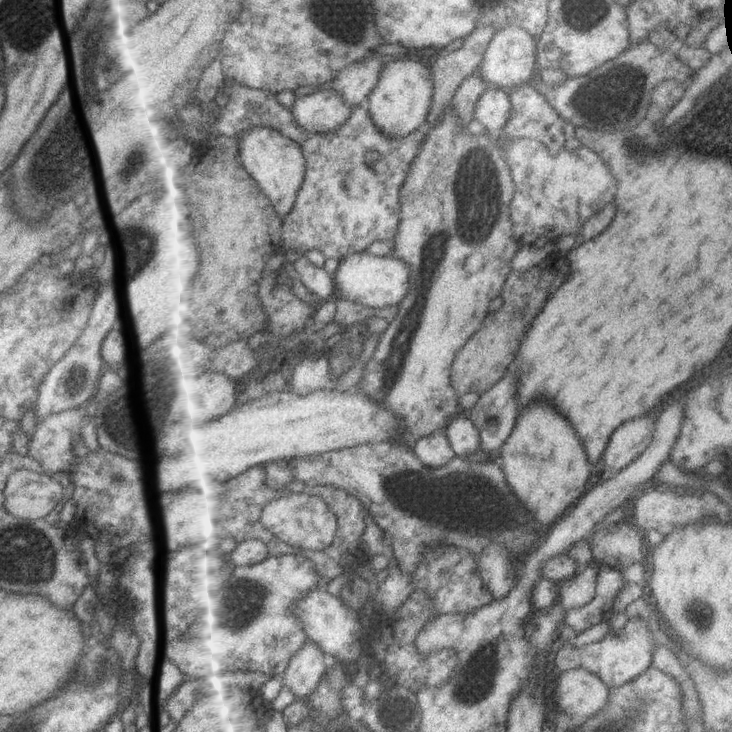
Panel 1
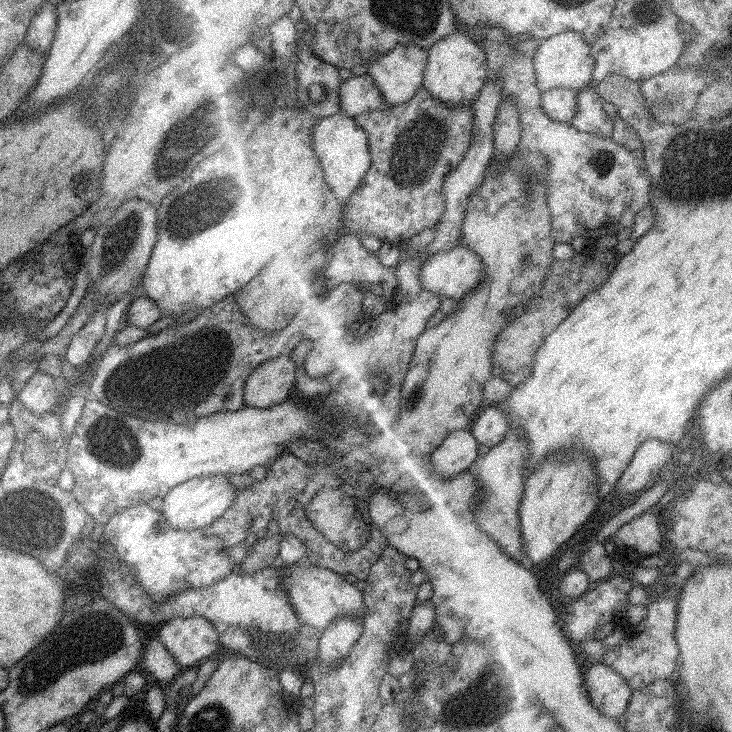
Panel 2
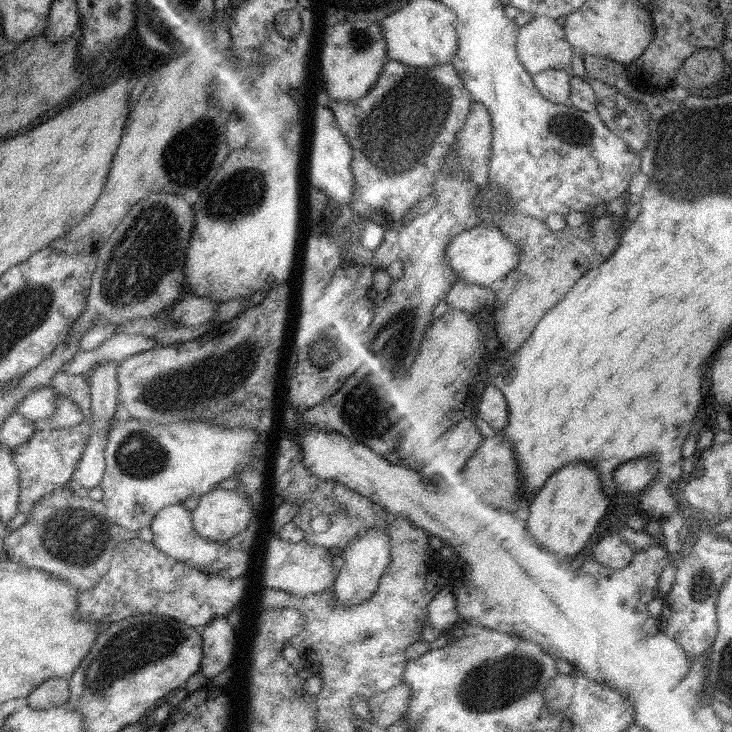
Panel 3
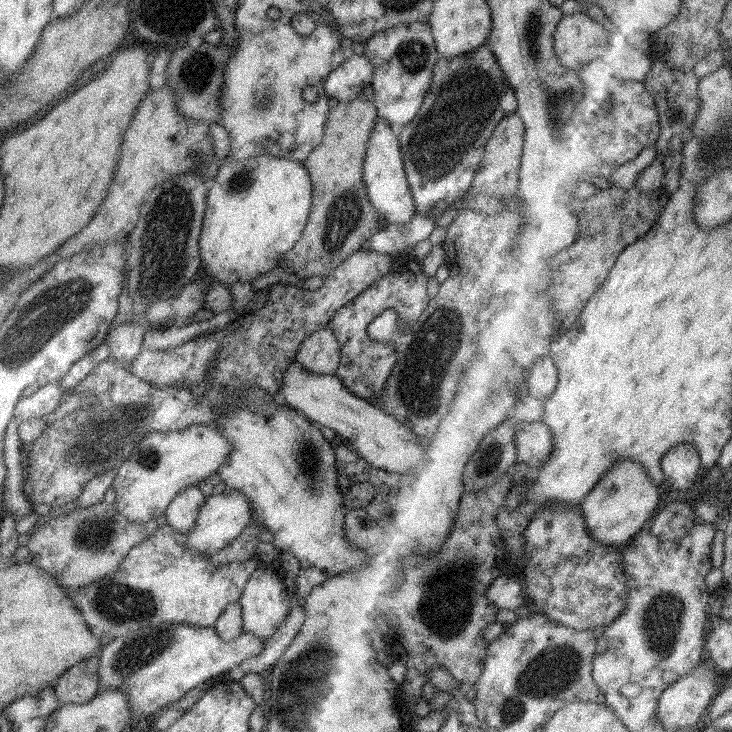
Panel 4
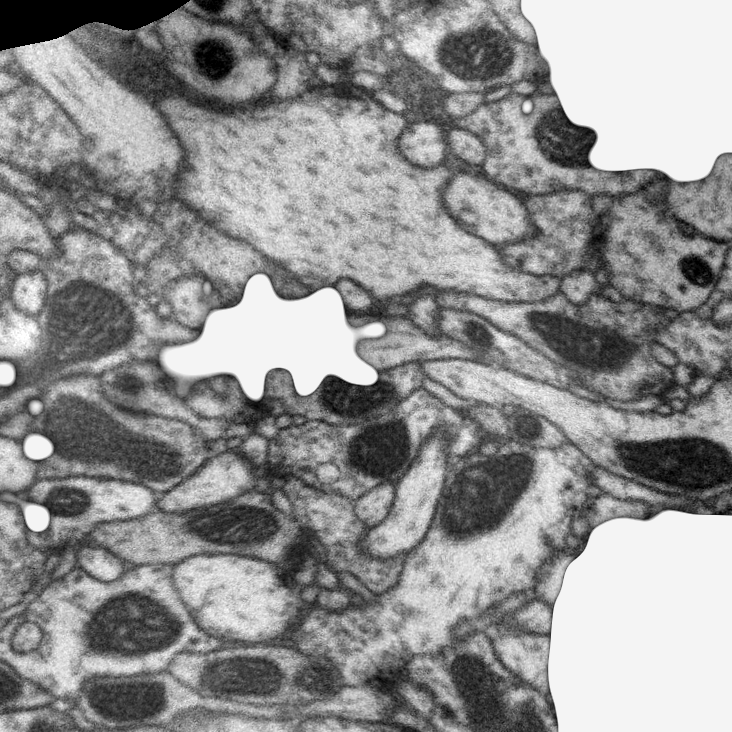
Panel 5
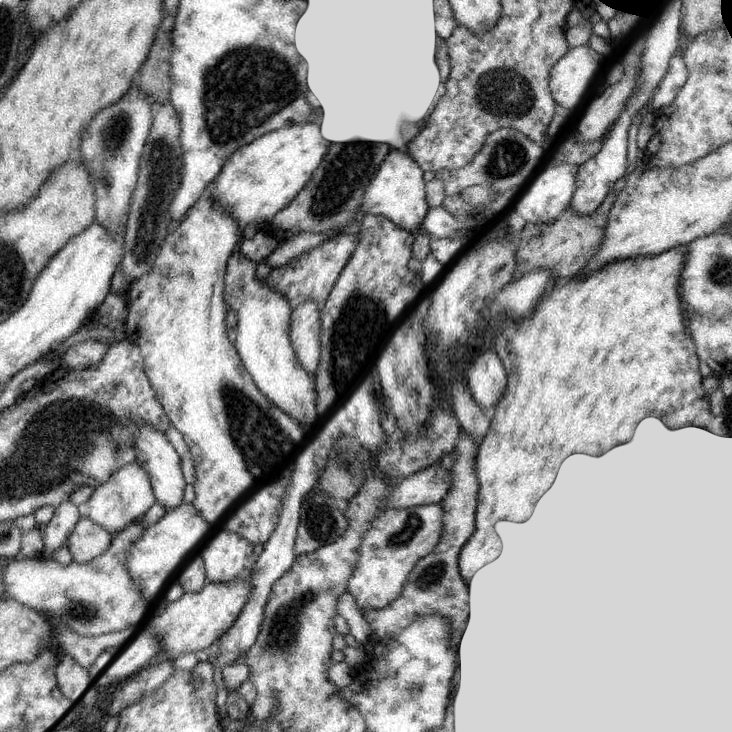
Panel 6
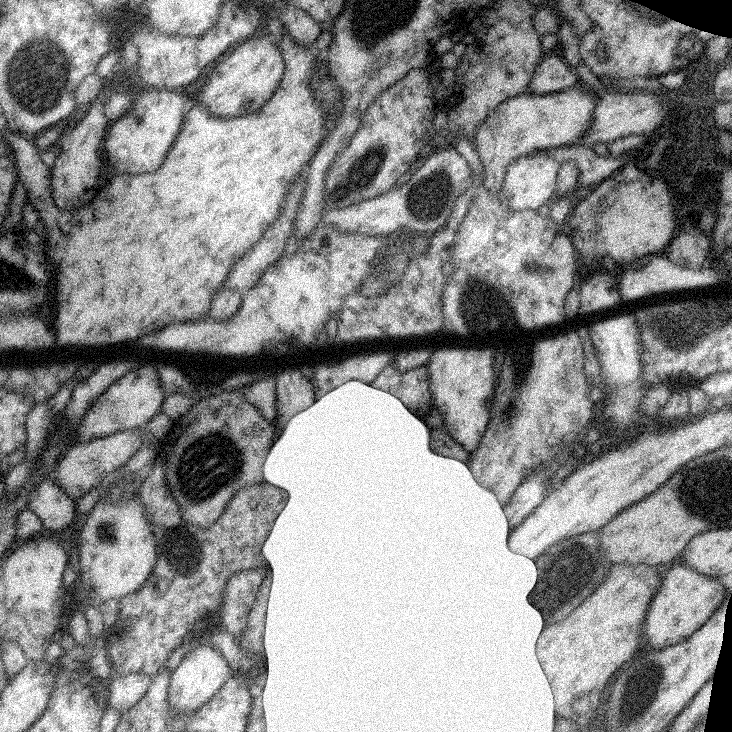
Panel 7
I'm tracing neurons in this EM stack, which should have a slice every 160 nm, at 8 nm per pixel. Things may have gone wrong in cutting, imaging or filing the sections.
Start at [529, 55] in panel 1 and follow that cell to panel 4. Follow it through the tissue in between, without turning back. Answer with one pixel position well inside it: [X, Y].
[578, 38]

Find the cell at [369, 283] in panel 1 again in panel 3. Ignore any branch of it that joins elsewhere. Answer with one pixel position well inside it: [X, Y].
[477, 256]

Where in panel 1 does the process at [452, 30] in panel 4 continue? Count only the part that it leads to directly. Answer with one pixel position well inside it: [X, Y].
[400, 105]

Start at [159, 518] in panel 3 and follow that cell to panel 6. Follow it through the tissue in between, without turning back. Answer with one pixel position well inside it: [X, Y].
[154, 451]

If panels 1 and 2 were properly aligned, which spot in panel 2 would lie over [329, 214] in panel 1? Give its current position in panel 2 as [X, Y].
[386, 197]

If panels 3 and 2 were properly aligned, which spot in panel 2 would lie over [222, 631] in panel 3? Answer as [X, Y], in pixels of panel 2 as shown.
[155, 634]

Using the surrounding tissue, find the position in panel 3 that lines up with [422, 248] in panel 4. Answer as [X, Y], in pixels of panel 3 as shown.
[377, 244]

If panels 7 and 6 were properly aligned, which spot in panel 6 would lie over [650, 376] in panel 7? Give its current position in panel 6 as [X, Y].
[78, 376]

